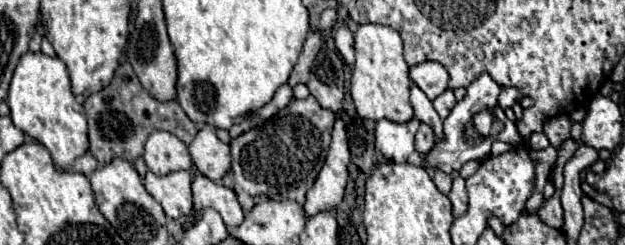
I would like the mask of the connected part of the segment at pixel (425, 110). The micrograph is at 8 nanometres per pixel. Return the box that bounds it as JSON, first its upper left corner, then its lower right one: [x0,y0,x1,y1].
[409,82,443,140]

